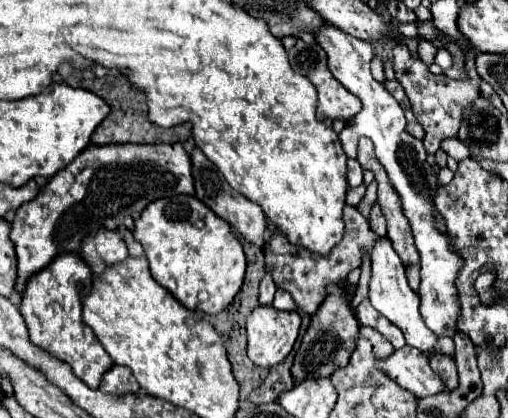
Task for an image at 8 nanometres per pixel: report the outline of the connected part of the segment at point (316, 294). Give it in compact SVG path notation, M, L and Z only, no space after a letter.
M350 205L344 207L344 223L346 223L344 237L338 243L338 247L332 247L332 251L328 255L316 255L312 251L306 251L304 247L292 245L286 239L286 235L282 235L282 231L278 231L278 229L272 231L272 237L264 247L266 273L270 273L276 287L288 291L292 295L292 299L296 301L296 305L308 315L314 315L318 311L318 307L326 299L328 285L342 285L346 281L346 275L352 269L362 265L364 253L372 253L372 249L378 241L378 235L370 229L368 219L356 207L350 207Z

